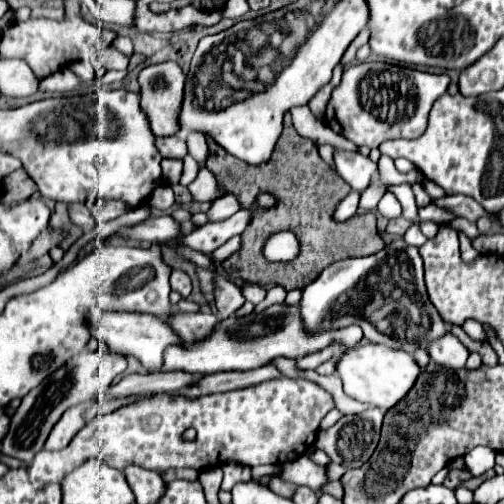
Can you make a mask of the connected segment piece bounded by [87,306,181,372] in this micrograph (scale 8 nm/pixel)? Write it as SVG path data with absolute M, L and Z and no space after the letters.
M93 306L89 310L87 326L89 326L91 336L97 338L99 342L105 342L111 352L135 356L151 372L157 372L157 366L161 366L161 354L165 352L165 346L171 346L171 342L181 342L177 334L153 314L109 312L109 310L101 310L99 306Z

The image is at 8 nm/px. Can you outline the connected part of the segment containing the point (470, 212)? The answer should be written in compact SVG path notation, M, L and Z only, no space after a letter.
M455 194L455 196L443 196L443 198L437 198L433 200L437 206L445 206L445 208L451 208L451 210L459 210L459 216L461 218L467 218L471 222L477 220L477 214L485 214L487 218L491 218L491 222L497 224L497 220L493 216L489 216L481 204L477 204L471 196L465 196L465 194Z

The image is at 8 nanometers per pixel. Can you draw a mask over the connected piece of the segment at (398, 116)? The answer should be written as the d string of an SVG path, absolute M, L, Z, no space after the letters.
M361 62L343 70L341 84L331 92L325 122L335 134L355 142L357 146L377 148L391 138L419 138L429 120L433 102L447 92L447 74L427 74L385 62Z

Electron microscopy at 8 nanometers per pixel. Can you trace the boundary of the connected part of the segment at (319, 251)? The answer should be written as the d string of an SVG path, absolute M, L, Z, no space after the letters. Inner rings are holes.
M285 114L283 118L283 132L277 140L271 158L263 164L251 166L247 162L241 162L239 158L227 154L211 136L205 134L205 138L209 144L209 158L205 162L205 168L209 168L215 174L217 184L227 194L231 192L239 200L239 206L243 210L253 208L257 202L257 194L261 192L267 192L275 198L275 206L267 210L255 210L245 232L241 234L241 248L221 262L227 274L241 278L249 284L283 286L289 292L295 288L305 288L321 274L325 266L329 266L329 262L353 256L369 256L381 250L381 246L385 246L375 228L375 214L357 214L345 222L333 220L337 202L345 198L351 192L351 188L339 174L333 174L329 166L321 160L317 144L297 134L289 114ZM279 230L295 232L301 242L299 258L295 258L289 264L271 264L261 254L261 246L267 240L267 236Z

